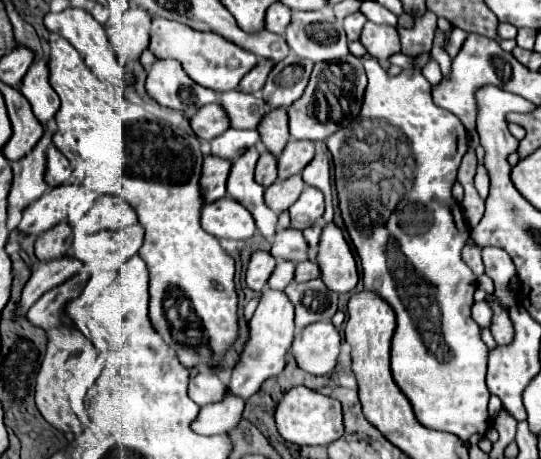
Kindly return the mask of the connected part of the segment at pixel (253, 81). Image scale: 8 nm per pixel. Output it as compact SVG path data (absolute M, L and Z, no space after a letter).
M259 60L257 66L241 80L241 86L237 86L237 90L245 90L245 94L259 94L271 68L273 68L271 60Z

